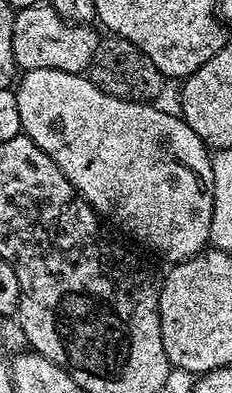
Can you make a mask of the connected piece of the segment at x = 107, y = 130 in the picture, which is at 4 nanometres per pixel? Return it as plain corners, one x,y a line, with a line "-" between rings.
35,68
24,71
16,83
17,99
19,100
19,120
21,129
26,138
30,138
36,146
43,148
55,164
67,176
70,184
79,191
89,205
102,219
110,218
115,225
121,226
125,234
130,234
137,242
142,242
149,250
162,254
166,263
176,264
195,256
200,250
206,249
211,242
211,220
213,219
213,159
210,147
205,145
204,140
197,135
193,129
185,123
184,118
176,113
168,114
160,110
157,104
146,104
144,102
131,102
108,95
101,91
88,77
81,74
68,74
62,70
51,68

